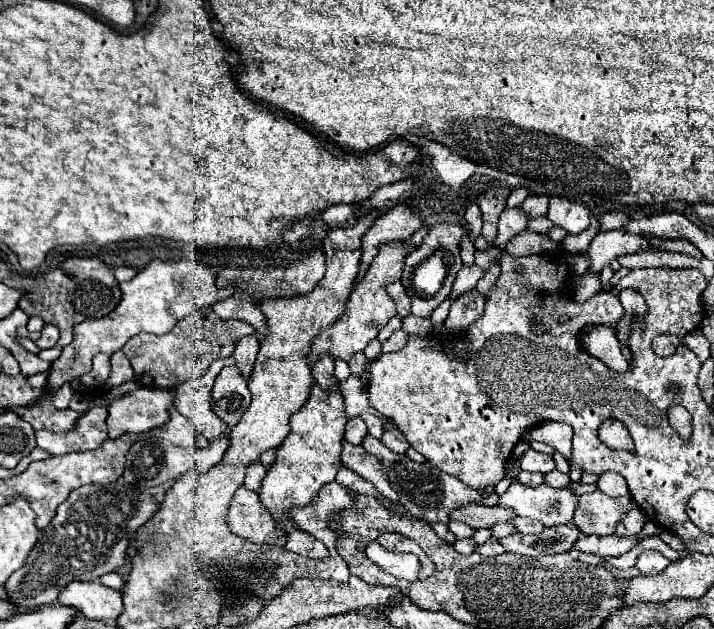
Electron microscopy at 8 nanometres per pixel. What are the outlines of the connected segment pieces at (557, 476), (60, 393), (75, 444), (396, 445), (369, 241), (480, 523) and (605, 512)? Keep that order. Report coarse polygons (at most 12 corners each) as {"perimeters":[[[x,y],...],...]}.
{"perimeters":[[[553,470],[545,482],[553,488],[567,488],[571,484],[567,474]],[[61,386],[53,396],[55,408],[67,408],[75,392]],[[91,406],[59,436],[37,430],[37,446],[59,456],[95,450],[107,436],[107,408]],[[385,428],[381,442],[405,454],[409,442],[397,428]],[[403,204],[377,218],[361,240],[359,274],[381,244],[405,242],[421,220]],[[467,504],[451,510],[449,520],[475,530],[509,522],[515,514],[499,506]],[[579,496],[573,524],[583,536],[615,534],[631,496]]]}

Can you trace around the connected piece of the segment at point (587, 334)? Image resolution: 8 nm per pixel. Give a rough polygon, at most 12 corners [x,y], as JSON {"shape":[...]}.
{"shape":[[591,326],[581,334],[587,354],[613,372],[629,364],[611,326]]}

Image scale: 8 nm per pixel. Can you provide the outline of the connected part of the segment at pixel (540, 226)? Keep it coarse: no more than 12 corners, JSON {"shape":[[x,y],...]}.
{"shape":[[547,216],[531,220],[525,230],[545,234],[553,222]]}

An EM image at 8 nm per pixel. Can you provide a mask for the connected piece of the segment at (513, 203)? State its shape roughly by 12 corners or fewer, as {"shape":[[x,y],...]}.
{"shape":[[527,188],[511,190],[507,198],[509,208],[517,208],[529,196]]}

